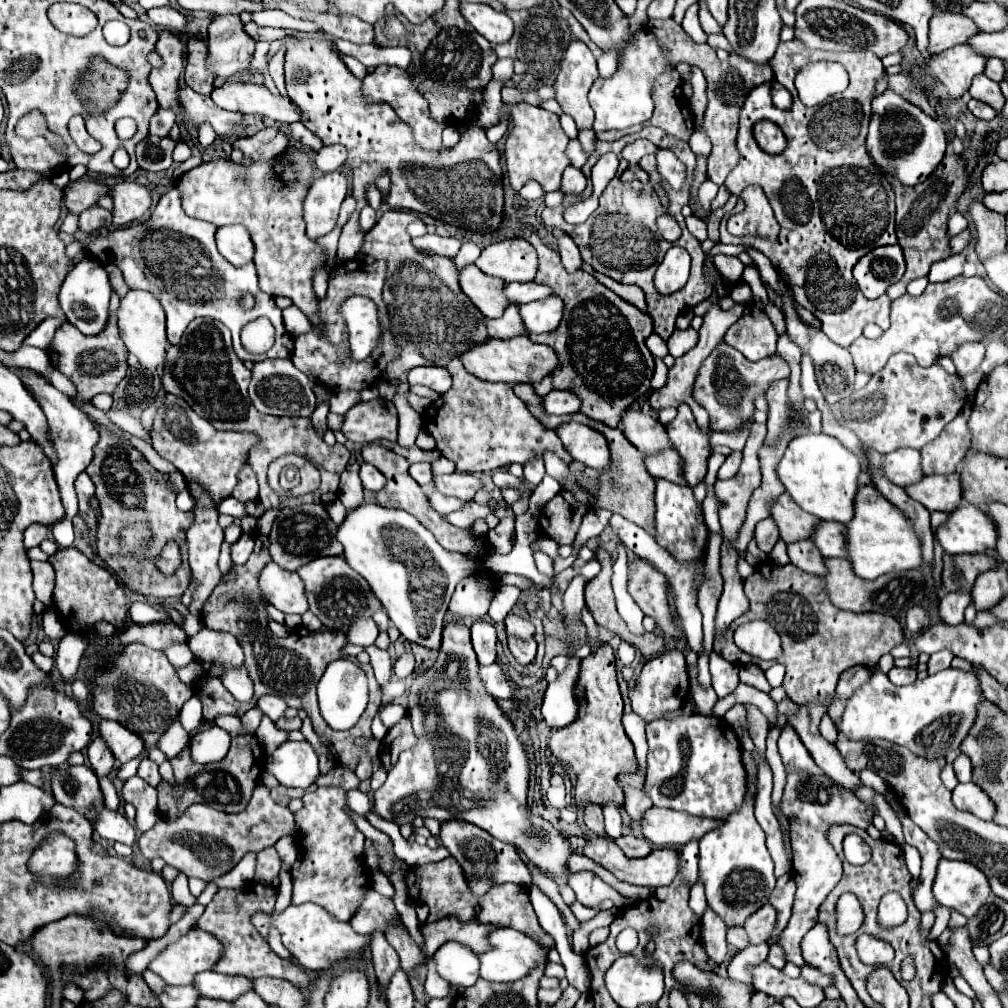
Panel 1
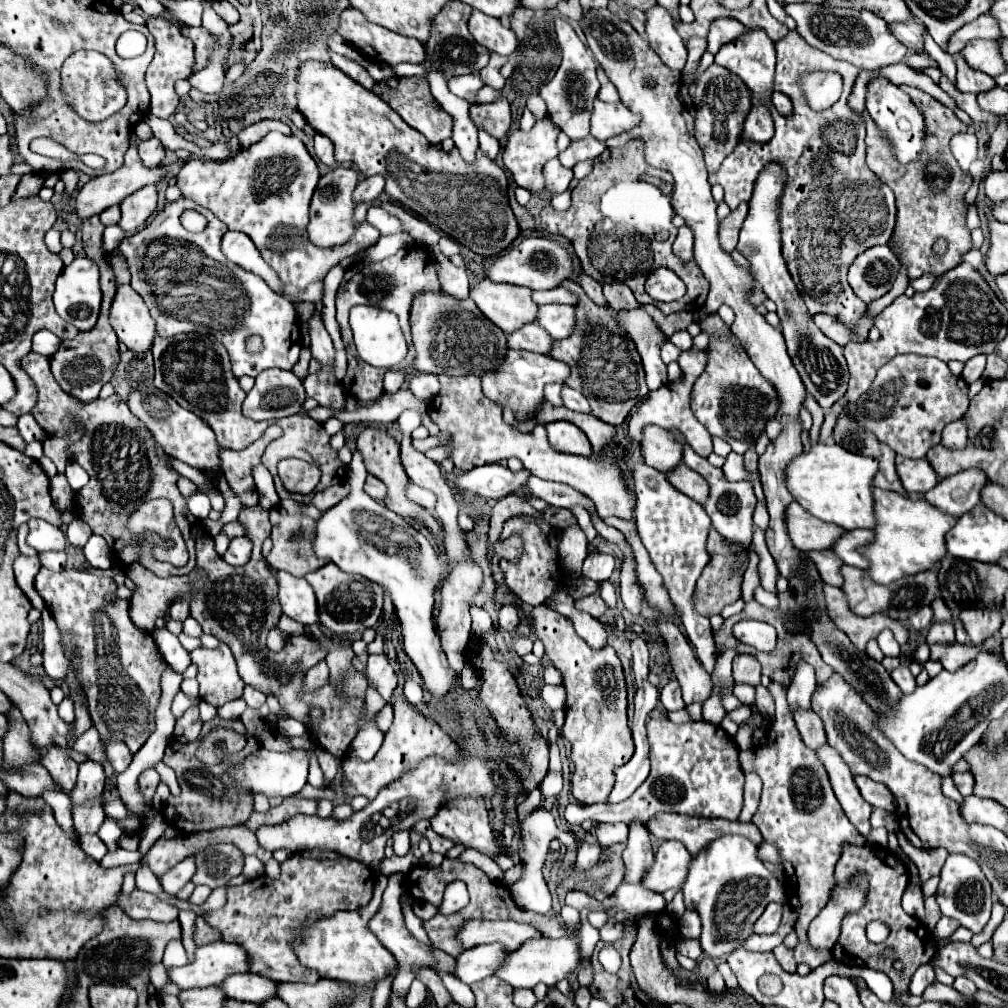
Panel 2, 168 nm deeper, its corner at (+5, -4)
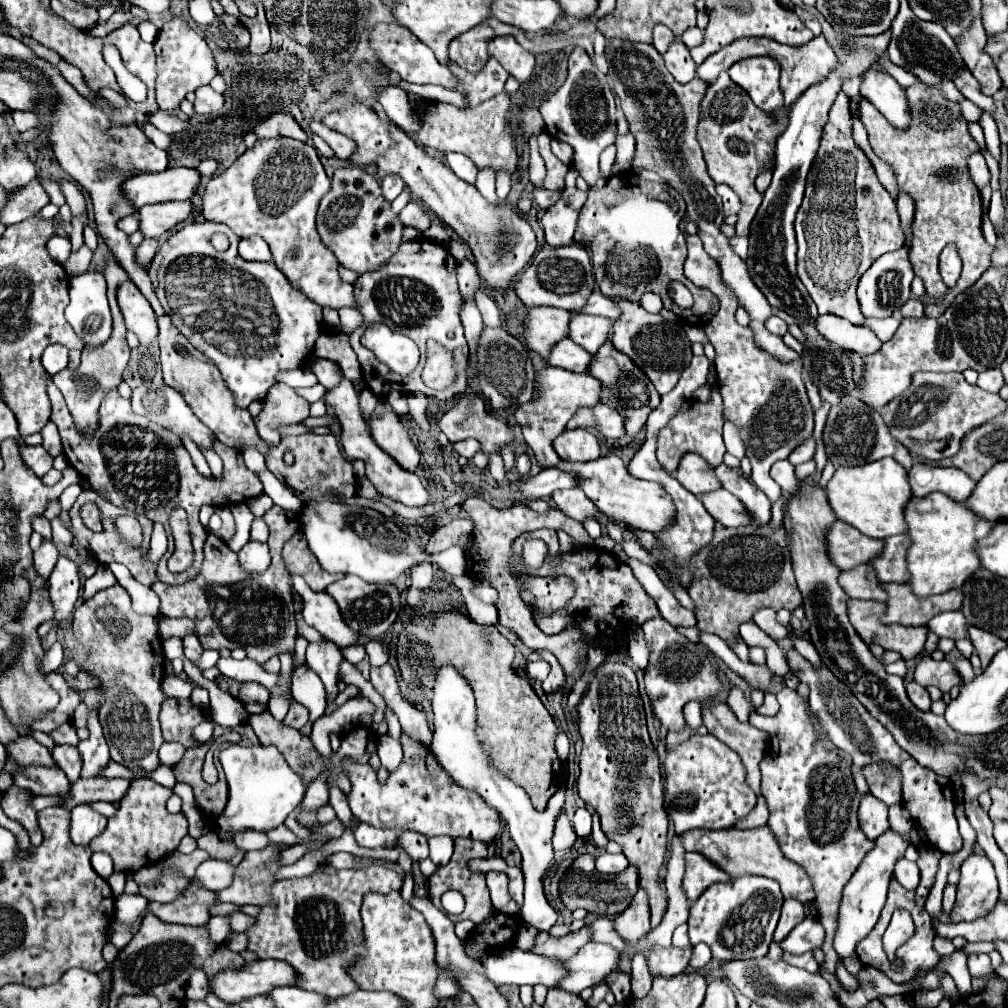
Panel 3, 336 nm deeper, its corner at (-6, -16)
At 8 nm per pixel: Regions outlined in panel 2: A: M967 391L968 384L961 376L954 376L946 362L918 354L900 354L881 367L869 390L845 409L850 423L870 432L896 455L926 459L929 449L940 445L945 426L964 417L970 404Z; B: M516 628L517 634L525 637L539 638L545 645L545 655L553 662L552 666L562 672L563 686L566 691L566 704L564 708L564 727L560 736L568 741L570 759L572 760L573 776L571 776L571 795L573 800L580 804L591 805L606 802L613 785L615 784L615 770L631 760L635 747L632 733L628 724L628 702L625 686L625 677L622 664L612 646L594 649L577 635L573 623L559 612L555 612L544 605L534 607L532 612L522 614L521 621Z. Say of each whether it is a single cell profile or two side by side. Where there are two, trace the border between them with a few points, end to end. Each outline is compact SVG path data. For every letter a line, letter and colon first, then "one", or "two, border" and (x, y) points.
A: one
B: one

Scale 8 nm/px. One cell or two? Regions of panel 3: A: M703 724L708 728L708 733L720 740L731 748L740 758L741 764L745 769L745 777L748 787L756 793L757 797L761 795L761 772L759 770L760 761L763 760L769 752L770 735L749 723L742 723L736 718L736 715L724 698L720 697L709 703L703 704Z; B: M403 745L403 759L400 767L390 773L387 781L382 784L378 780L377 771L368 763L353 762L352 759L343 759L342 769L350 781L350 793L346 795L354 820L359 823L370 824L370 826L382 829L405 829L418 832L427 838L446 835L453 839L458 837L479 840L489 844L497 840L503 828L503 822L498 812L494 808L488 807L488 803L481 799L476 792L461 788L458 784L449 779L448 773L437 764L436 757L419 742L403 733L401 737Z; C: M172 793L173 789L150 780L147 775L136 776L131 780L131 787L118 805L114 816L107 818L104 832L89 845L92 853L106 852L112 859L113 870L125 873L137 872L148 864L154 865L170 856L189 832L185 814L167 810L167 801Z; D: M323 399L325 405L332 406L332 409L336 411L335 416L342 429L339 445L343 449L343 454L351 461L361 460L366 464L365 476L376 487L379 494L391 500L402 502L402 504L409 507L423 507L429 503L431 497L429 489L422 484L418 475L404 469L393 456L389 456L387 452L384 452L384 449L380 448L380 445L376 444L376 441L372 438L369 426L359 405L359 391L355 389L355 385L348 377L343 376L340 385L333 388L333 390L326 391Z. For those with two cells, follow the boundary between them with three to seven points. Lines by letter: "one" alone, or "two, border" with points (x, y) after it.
A: one
B: one
C: one
D: one

